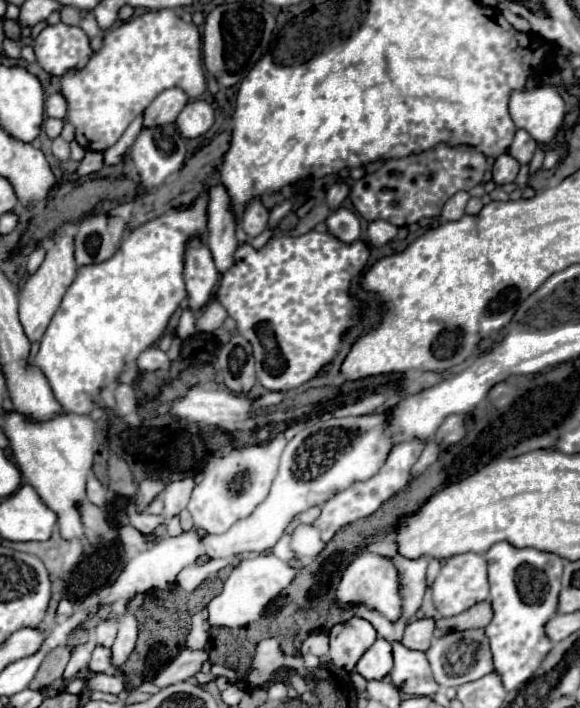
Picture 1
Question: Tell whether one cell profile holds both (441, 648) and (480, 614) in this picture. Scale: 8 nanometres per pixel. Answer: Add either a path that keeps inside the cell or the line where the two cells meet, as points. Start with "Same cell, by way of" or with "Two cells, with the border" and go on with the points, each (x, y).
Two cells, with the border (447, 632), (454, 632), (455, 630), (464, 632), (468, 629), (484, 630)

